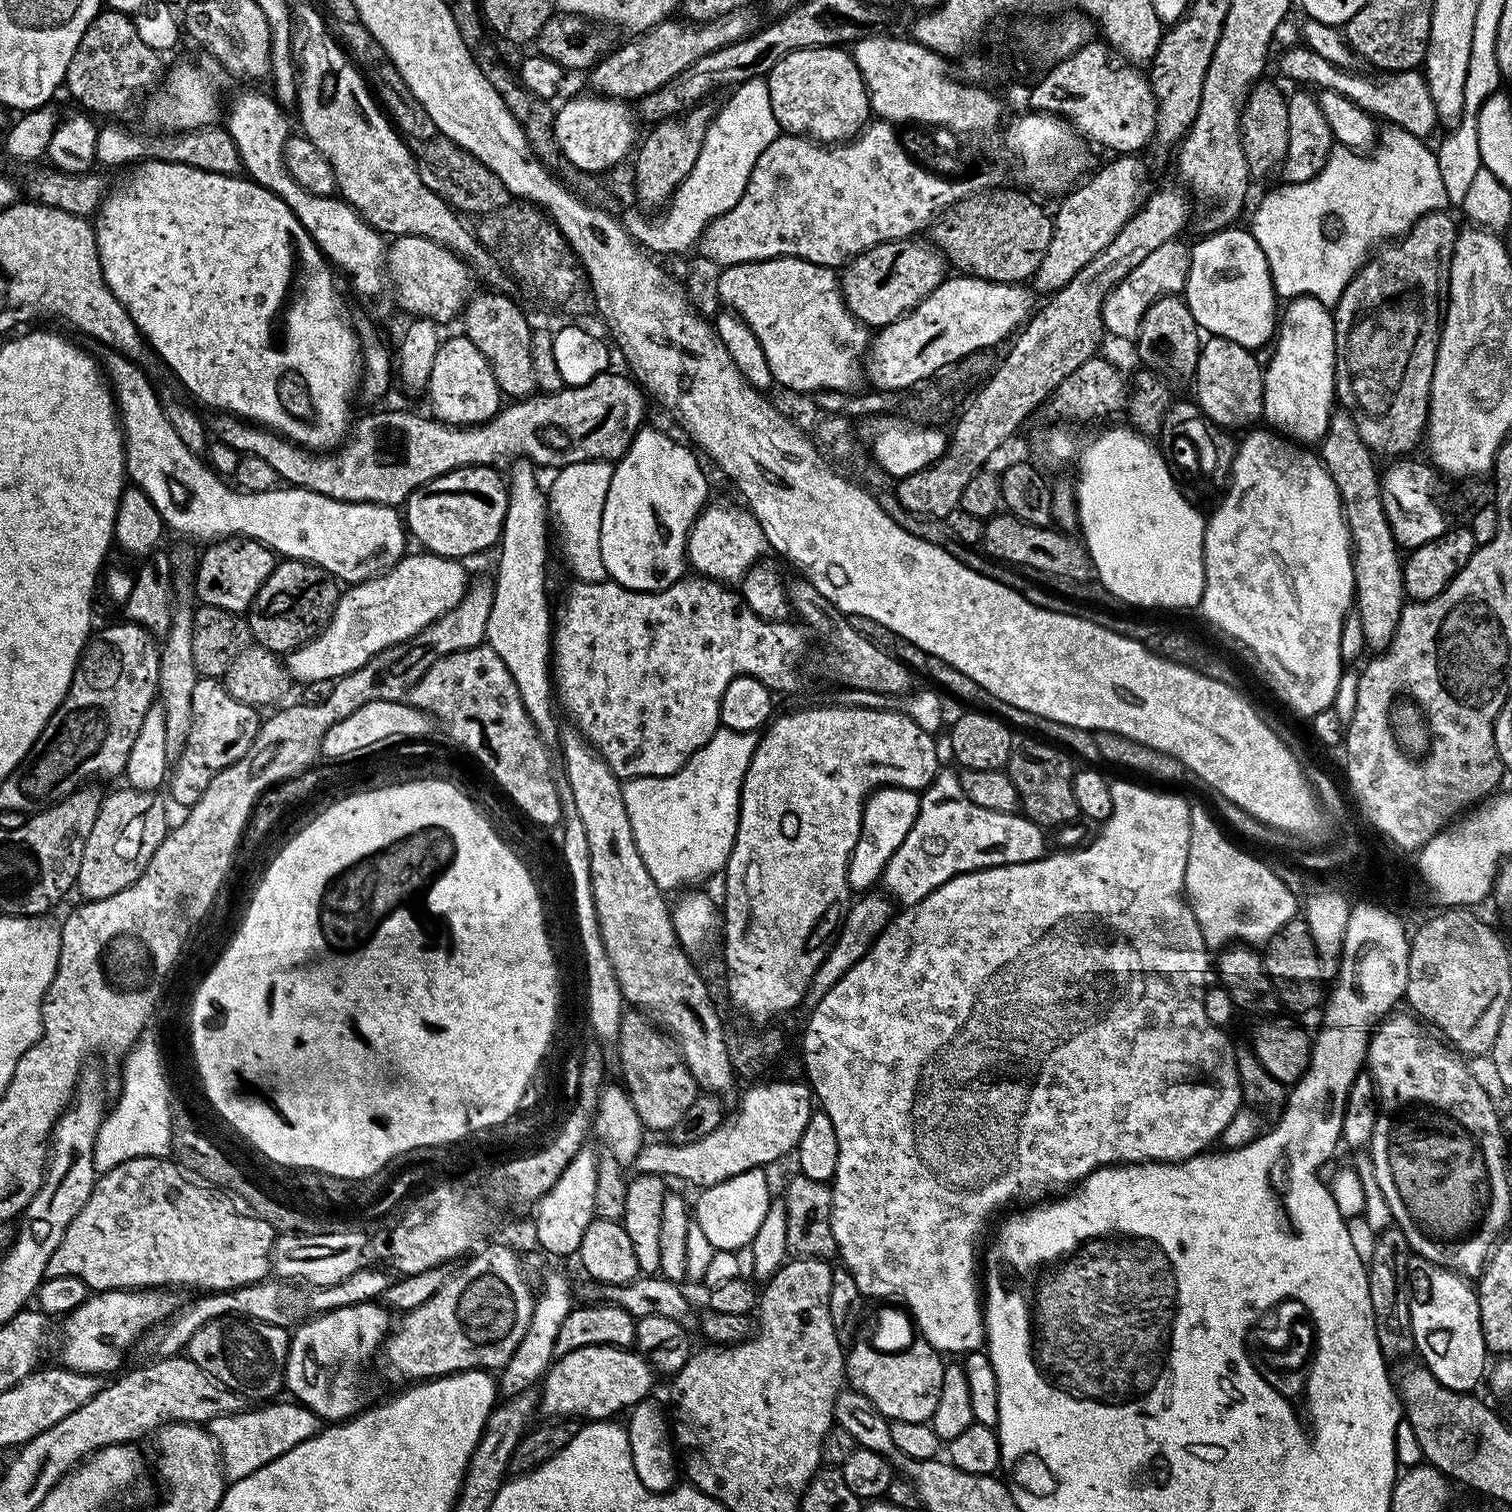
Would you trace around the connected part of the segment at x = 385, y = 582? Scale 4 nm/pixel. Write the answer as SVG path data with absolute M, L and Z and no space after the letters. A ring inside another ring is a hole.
M416 550L413 556L412 553L406 554L387 572L381 572L379 576L363 580L360 584L345 587L326 627L313 640L308 640L300 648L287 653L286 667L289 677L293 681L301 680L304 684L312 684L315 680L335 682L341 676L366 666L366 662L370 662L370 658L374 658L382 650L415 641L416 635L423 628L435 624L447 612L454 610L454 606L458 606L468 593L470 579L468 580L467 570L460 564L463 563L451 556L436 556L427 550Z

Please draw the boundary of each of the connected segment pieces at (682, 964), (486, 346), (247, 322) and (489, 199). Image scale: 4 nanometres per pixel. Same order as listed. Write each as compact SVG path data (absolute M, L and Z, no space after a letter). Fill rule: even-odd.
M568 726L568 729L565 727L561 731L558 748L559 751L564 751L564 778L573 788L575 805L578 806L578 814L586 828L590 846L593 901L596 904L597 921L600 923L601 940L613 964L623 999L637 1009L646 1010L647 1015L671 1037L701 1089L709 1093L723 1093L723 1088L730 1087L732 1080L734 1081L731 1062L727 1057L726 1029L724 1030L724 1024L712 1005L707 984L696 973L693 958L684 952L676 939L670 904L664 901L665 893L656 885L654 878L650 878L650 870L646 870L646 862L642 862L642 854L638 854L630 818L626 814L624 784L575 727Z
M500 290L487 291L477 291L464 305L462 313L463 335L468 336L470 342L474 342L474 346L478 346L478 350L482 350L482 358L486 358L500 391L505 397L531 397L537 391L532 359L530 358L533 325L528 325L523 310L510 297L504 296L508 294Z
M158 160L137 163L131 171L133 172L125 178L121 188L113 187L105 195L104 203L100 205L100 211L95 217L94 227L100 265L106 282L114 298L122 302L130 318L140 327L140 335L144 337L147 347L151 351L153 348L164 359L165 366L180 379L181 386L194 399L201 400L208 408L216 408L212 410L217 413L239 416L245 422L271 428L285 440L291 440L308 450L323 449L320 448L323 444L339 445L349 435L352 395L356 388L358 392L358 385L362 380L362 344L358 339L358 332L348 325L348 320L344 317L344 304L336 293L336 284L332 281L333 269L329 261L316 247L302 222L298 222L290 206L286 206L282 198L278 198L255 180L241 178L239 175L208 173L194 166Z
M437 134L415 143L412 149L413 156L417 158L419 176L427 188L438 193L459 213L481 216L510 202L510 194L498 176L464 148L458 147L452 139Z

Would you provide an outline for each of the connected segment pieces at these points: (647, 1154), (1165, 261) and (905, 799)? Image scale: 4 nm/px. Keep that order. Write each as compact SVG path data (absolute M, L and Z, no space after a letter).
M796 1080L766 1081L756 1082L747 1087L749 1089L740 1102L738 1116L731 1125L730 1122L723 1123L704 1138L692 1143L676 1144L664 1140L663 1142L650 1143L651 1141L649 1141L643 1143L633 1163L635 1171L641 1174L654 1174L663 1178L674 1176L698 1186L697 1188L706 1189L712 1185L717 1185L718 1182L726 1181L732 1176L737 1176L739 1173L744 1173L746 1170L764 1168L786 1154L791 1155L812 1117L814 1094L811 1087L802 1080L801 1082Z
M1177 238L1175 240L1170 240L1168 242L1162 242L1162 246L1158 246L1158 250L1154 250L1150 254L1146 254L1146 258L1142 262L1138 262L1138 266L1134 266L1134 270L1130 270L1124 278L1120 282L1118 282L1116 285L1114 285L1111 290L1108 292L1108 296L1104 299L1104 305L1102 306L1102 318L1104 319L1104 330L1105 333L1110 337L1117 336L1120 340L1128 340L1131 341L1133 338L1137 336L1140 332L1140 321L1144 319L1144 316L1148 312L1148 307L1151 306L1151 304L1155 300L1161 300L1164 296L1174 296L1180 293L1183 293L1184 291L1184 283L1188 281L1188 265L1190 263L1190 248L1189 245L1186 243L1183 244L1183 239Z
M882 788L872 793L860 817L860 837L855 842L852 859L848 861L848 882L853 889L868 890L884 875L886 862L902 846L902 838L910 834L914 818L920 809L920 796L906 788Z

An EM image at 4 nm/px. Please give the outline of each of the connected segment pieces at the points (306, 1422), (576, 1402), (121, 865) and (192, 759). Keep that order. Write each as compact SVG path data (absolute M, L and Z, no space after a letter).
M280 1402L257 1407L260 1408L257 1412L245 1410L229 1416L219 1416L212 1420L210 1431L212 1437L216 1439L217 1448L220 1449L224 1475L229 1481L241 1480L254 1474L254 1470L266 1466L274 1458L286 1454L294 1446L306 1442L321 1431L320 1417L309 1408L304 1407L303 1404L299 1402L276 1403Z
M584 1346L570 1354L557 1357L552 1367L545 1372L540 1386L539 1411L548 1418L577 1417L590 1422L604 1422L613 1419L618 1412L629 1410L649 1399L652 1383L658 1378L652 1365L640 1352L632 1348L608 1346Z
M124 786L121 792L105 795L100 801L98 818L94 822L94 830L90 830L90 838L86 838L86 846L82 850L82 866L78 870L76 888L84 900L101 900L110 898L110 894L118 894L126 886L136 883L146 870L154 850L170 831L168 812L164 809L164 800L156 792L139 792L131 786Z
M197 679L192 699L190 734L186 738L182 754L174 762L166 784L166 788L172 791L174 803L181 804L181 809L184 810L191 808L198 802L198 798L202 798L206 786L210 786L210 782L218 773L247 754L254 738L260 732L262 720L256 716L259 716L257 709L235 700L219 679Z

